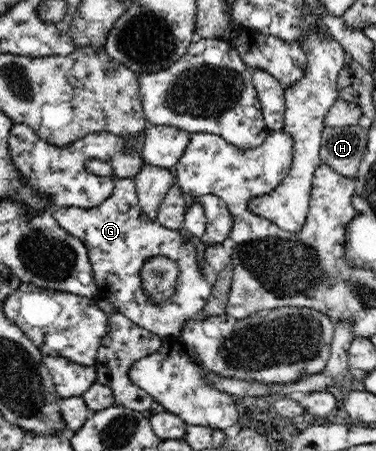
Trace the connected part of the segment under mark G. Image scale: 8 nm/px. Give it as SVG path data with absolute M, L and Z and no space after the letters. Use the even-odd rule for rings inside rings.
M117 178L114 183L113 193L97 207L60 207L52 215L66 232L85 244L99 297L112 303L118 313L161 338L180 337L185 322L206 306L213 285L198 265L194 244L178 231L164 228L144 215L138 205L135 180ZM153 256L175 260L179 268L171 298L162 300L160 304L151 302L141 289L141 268L145 260Z

